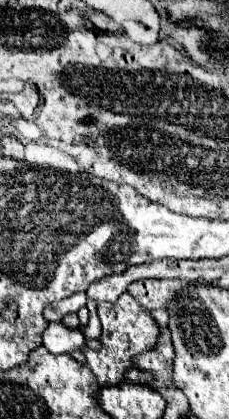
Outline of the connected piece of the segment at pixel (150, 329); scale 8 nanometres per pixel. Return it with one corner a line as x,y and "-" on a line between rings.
123,293
115,303
107,303
107,301
99,301
97,303
97,315
101,319
101,337
99,349
89,349
89,347
81,347
83,355
85,355
85,363
87,367
93,371
93,375
97,377
97,383
101,387
109,387
115,385
119,381
125,379
125,373
129,369
133,369
133,357
143,353
143,351
151,351
157,345
159,339
159,323
155,321
155,317
151,315
151,311
147,311
131,293

